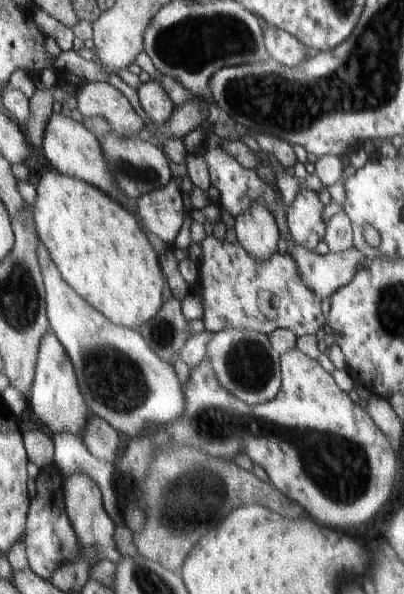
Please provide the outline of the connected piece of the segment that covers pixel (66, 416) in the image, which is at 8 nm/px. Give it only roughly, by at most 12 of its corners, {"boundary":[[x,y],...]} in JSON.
{"boundary":[[53,331],[40,340],[29,409],[81,439],[91,413]]}

